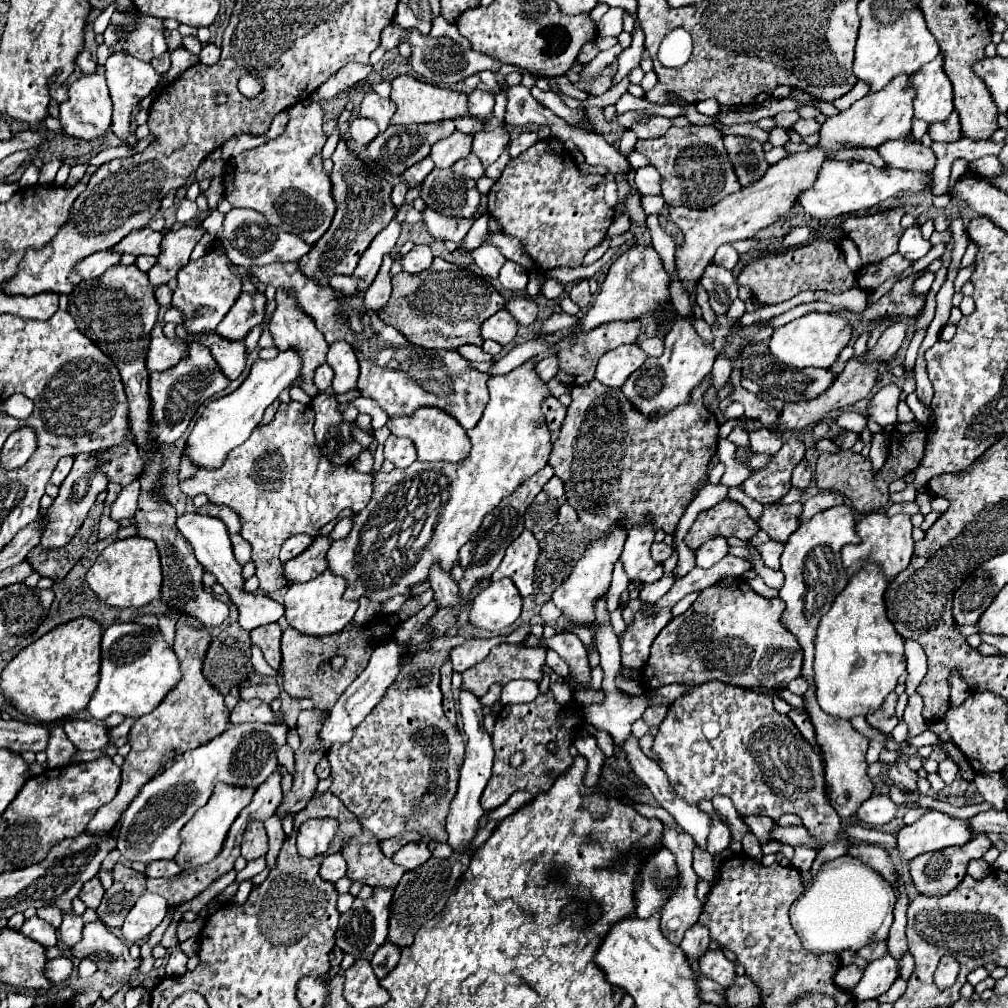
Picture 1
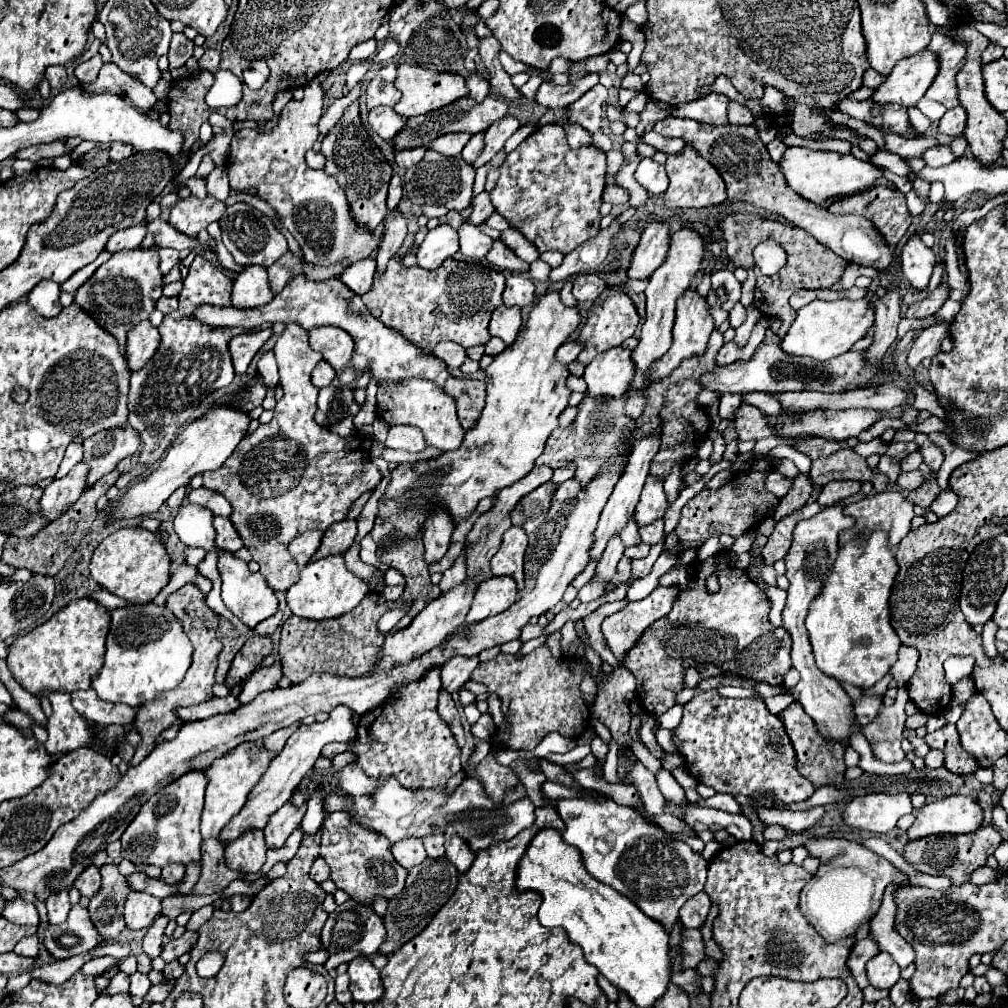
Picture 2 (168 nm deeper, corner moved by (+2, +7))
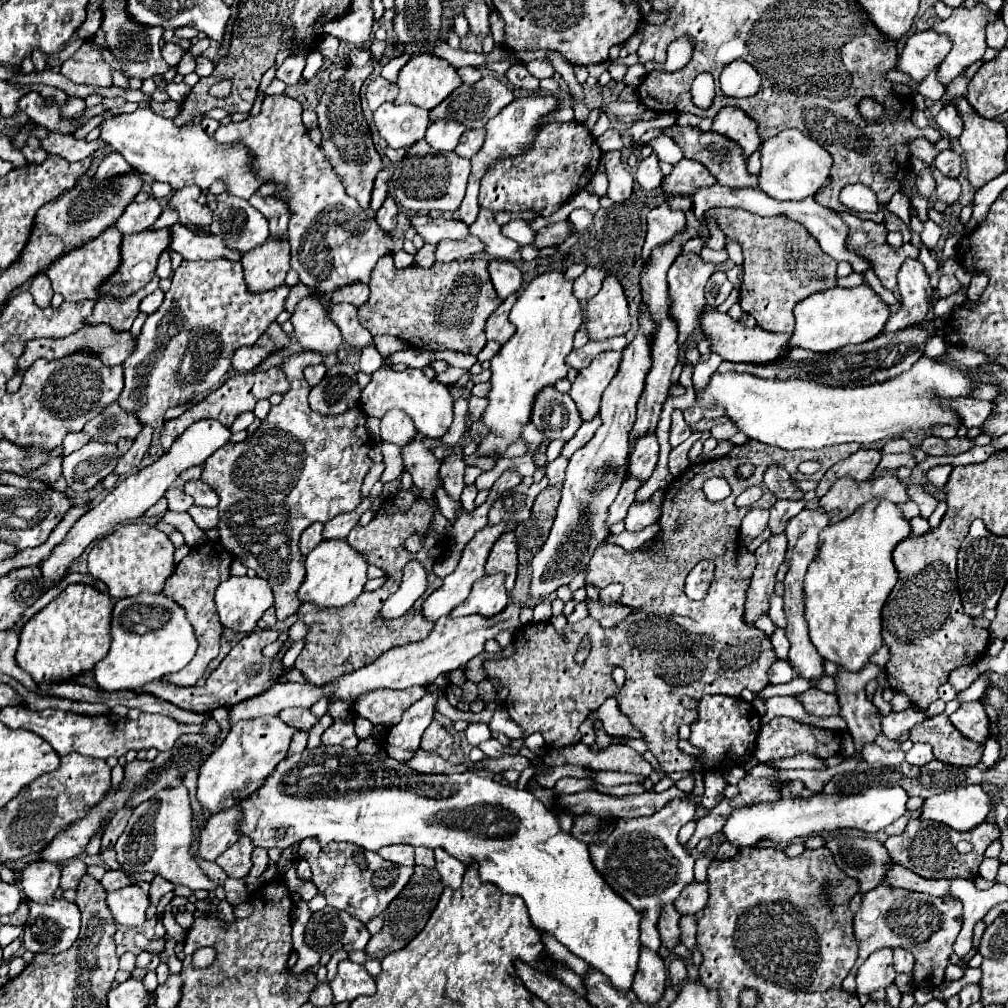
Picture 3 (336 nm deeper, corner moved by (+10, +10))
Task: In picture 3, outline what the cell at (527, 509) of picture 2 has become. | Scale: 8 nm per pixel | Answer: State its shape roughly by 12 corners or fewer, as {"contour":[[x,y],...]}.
{"contour":[[547,476],[531,486],[501,494],[489,510],[489,522],[523,522],[531,514]]}

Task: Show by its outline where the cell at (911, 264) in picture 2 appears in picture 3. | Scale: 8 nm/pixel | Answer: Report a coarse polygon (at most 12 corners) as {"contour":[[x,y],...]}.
{"contour":[[919,260],[899,274],[901,306],[887,332],[925,320],[933,302],[929,276]]}

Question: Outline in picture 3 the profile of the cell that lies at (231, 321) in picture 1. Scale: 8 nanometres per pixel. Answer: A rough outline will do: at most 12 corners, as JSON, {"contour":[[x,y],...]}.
{"contour":[[287,236],[243,256],[249,290],[283,284],[289,272]]}

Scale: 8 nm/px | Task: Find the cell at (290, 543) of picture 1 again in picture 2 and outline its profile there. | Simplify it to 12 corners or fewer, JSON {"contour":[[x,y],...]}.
{"contour":[[305,531],[289,543],[299,567],[317,551],[321,531]]}

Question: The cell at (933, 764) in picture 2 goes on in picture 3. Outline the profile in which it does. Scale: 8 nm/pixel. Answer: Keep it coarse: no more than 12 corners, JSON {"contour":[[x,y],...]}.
{"contour":[[913,744],[907,762],[923,766],[933,760],[929,744]]}

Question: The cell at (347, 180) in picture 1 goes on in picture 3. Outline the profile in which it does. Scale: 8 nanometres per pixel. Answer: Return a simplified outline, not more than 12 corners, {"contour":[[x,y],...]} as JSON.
{"contour":[[369,48],[329,82],[315,108],[347,194],[369,208],[381,156],[363,116],[359,88],[371,76]]}

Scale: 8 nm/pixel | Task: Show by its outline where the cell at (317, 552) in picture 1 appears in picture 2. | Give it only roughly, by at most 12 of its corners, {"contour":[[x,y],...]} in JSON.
{"contour":[[357,521],[333,523],[309,561],[345,553],[357,535]]}

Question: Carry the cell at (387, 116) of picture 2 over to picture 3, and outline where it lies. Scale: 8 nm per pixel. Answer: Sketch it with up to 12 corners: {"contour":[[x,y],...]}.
{"contour":[[385,102],[373,114],[391,148],[411,148],[425,136],[429,112]]}

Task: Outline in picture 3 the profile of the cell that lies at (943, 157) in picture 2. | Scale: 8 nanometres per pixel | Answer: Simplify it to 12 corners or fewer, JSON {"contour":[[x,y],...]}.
{"contour":[[943,150],[935,166],[943,176],[959,178],[961,156]]}

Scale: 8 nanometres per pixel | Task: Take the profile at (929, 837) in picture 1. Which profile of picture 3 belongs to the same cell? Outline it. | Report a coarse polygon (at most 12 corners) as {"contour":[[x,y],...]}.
{"contour":[[981,786],[925,800],[921,818],[967,832],[989,816]]}

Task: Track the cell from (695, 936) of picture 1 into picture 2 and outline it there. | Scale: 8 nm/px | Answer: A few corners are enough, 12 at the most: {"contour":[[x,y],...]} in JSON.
{"contour":[[697,893],[681,909],[683,927],[699,929],[705,923],[711,901]]}

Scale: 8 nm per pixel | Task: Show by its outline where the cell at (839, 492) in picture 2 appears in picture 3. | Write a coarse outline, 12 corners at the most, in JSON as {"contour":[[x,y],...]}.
{"contour":[[861,448],[831,466],[817,486],[827,494],[835,480],[867,480],[881,462],[881,452]]}

